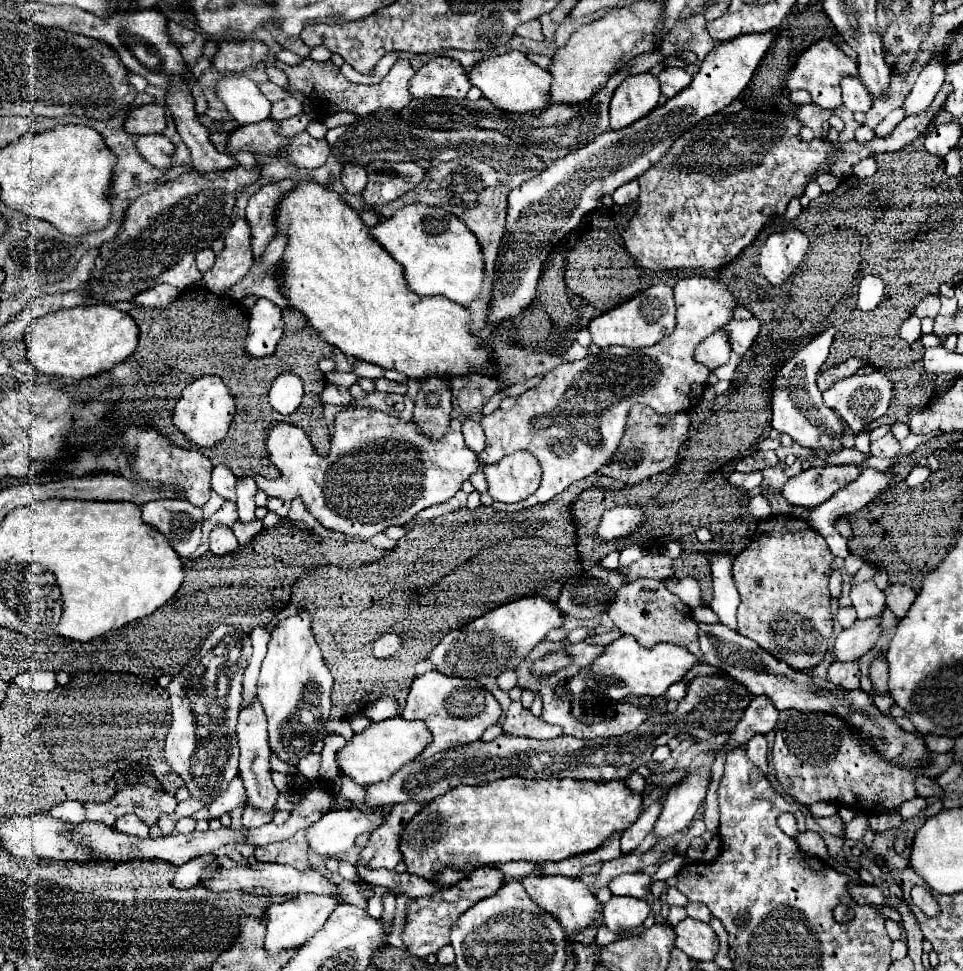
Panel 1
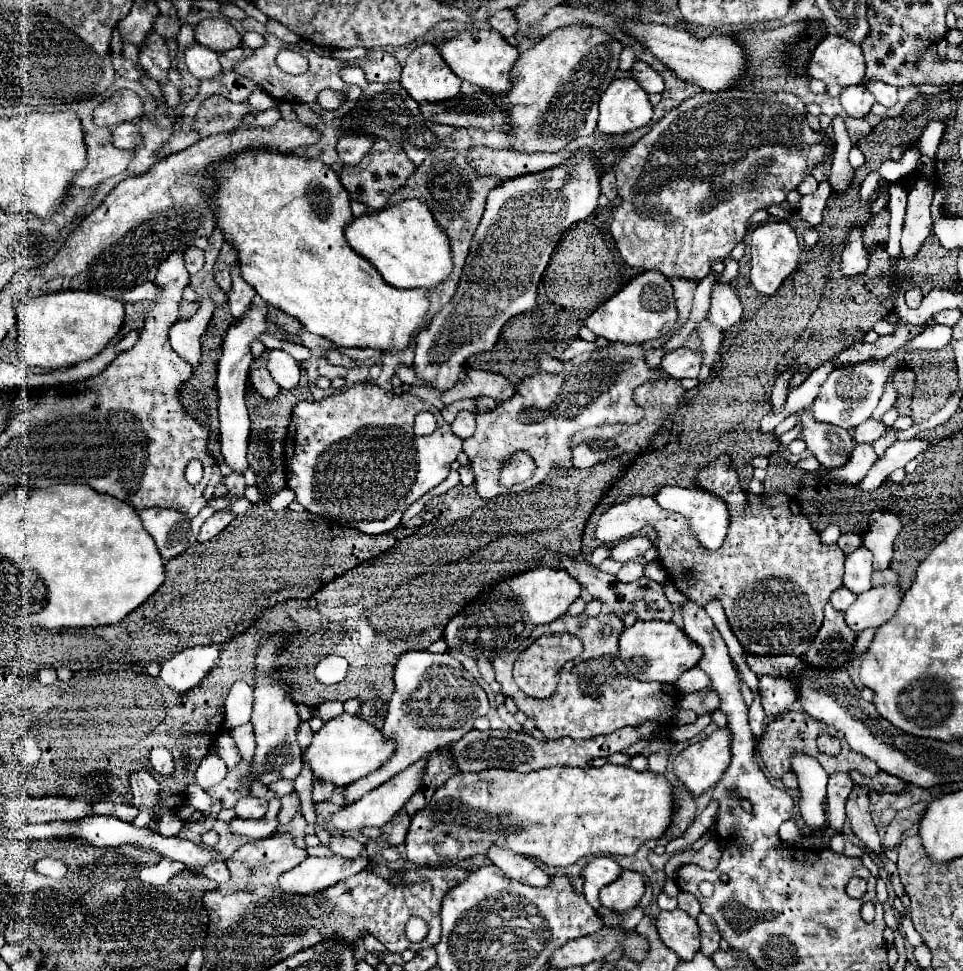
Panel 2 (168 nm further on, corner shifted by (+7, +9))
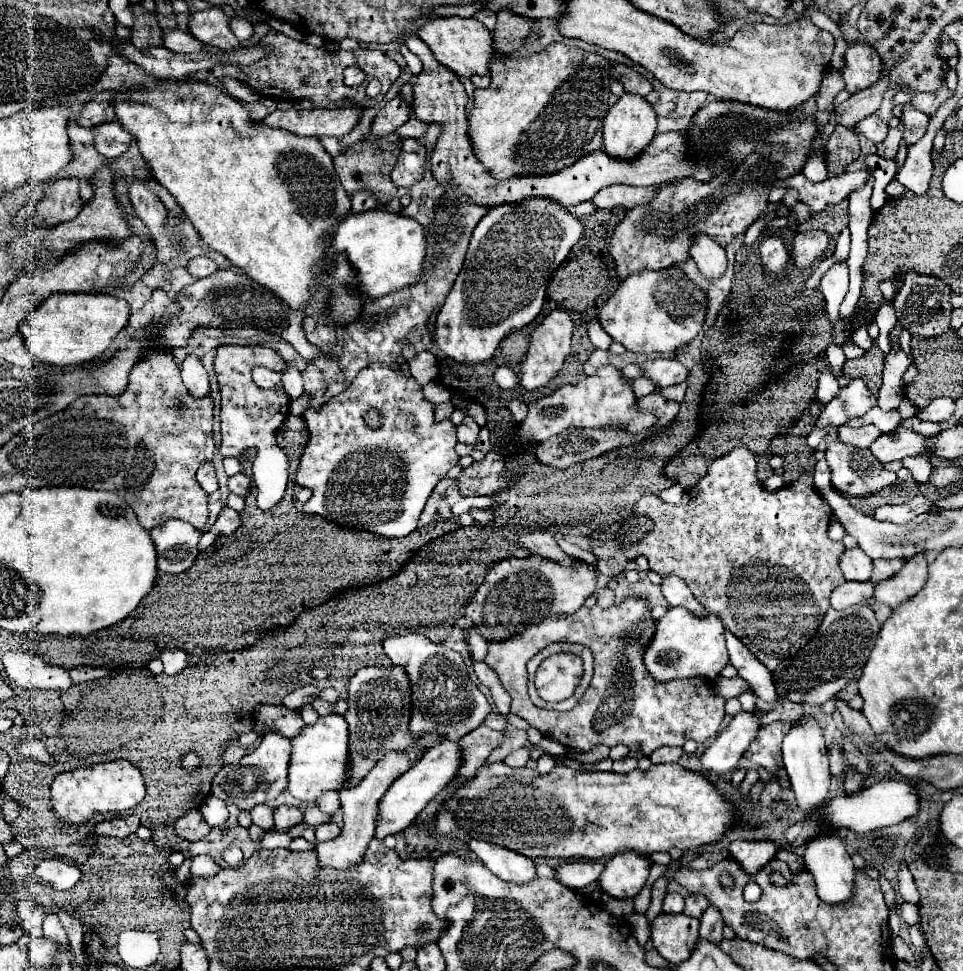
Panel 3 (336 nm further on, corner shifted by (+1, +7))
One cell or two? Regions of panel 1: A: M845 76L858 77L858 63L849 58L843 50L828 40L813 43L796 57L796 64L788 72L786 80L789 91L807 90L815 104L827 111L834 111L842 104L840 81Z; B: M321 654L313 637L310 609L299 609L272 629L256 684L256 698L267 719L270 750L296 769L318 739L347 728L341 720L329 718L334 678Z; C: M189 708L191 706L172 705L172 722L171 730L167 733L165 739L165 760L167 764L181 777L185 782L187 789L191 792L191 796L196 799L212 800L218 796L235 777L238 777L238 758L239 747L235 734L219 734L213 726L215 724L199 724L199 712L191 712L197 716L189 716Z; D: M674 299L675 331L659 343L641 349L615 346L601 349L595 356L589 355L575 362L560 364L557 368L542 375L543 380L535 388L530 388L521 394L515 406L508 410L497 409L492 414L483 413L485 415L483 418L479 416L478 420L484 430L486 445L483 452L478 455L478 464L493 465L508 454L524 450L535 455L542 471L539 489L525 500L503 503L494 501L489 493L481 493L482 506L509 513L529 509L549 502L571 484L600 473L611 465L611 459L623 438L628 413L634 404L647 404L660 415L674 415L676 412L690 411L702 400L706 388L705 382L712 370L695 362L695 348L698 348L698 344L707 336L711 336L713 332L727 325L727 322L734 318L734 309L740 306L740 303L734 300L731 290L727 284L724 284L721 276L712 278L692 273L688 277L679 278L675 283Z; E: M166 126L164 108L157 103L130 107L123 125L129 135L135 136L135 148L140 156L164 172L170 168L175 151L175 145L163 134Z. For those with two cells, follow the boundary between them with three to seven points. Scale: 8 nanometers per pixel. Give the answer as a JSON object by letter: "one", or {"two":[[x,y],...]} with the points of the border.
{"A":"one","B":"one","C":"one","D":"one","E":{"two":[[162,133],[148,134],[135,136]]}}

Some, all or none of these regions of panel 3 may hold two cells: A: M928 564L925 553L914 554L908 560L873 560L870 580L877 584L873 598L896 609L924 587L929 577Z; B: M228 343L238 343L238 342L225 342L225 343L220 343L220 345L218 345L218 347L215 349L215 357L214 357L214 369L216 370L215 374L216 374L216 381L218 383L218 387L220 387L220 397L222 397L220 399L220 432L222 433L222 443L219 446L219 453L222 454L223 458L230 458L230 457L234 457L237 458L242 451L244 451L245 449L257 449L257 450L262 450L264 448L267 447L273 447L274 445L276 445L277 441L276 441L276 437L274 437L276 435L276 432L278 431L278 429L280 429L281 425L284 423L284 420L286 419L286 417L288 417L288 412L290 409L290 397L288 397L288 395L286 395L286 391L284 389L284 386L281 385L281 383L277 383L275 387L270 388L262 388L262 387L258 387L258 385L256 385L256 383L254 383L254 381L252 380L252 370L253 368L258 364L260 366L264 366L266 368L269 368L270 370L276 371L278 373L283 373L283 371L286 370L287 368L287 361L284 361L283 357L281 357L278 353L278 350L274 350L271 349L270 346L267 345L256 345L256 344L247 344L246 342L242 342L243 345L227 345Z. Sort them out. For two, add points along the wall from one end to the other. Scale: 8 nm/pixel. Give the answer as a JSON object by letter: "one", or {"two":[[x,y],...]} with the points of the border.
{"A":{"two":[[904,560],[902,566],[896,572],[876,583]]},"B":"one"}

